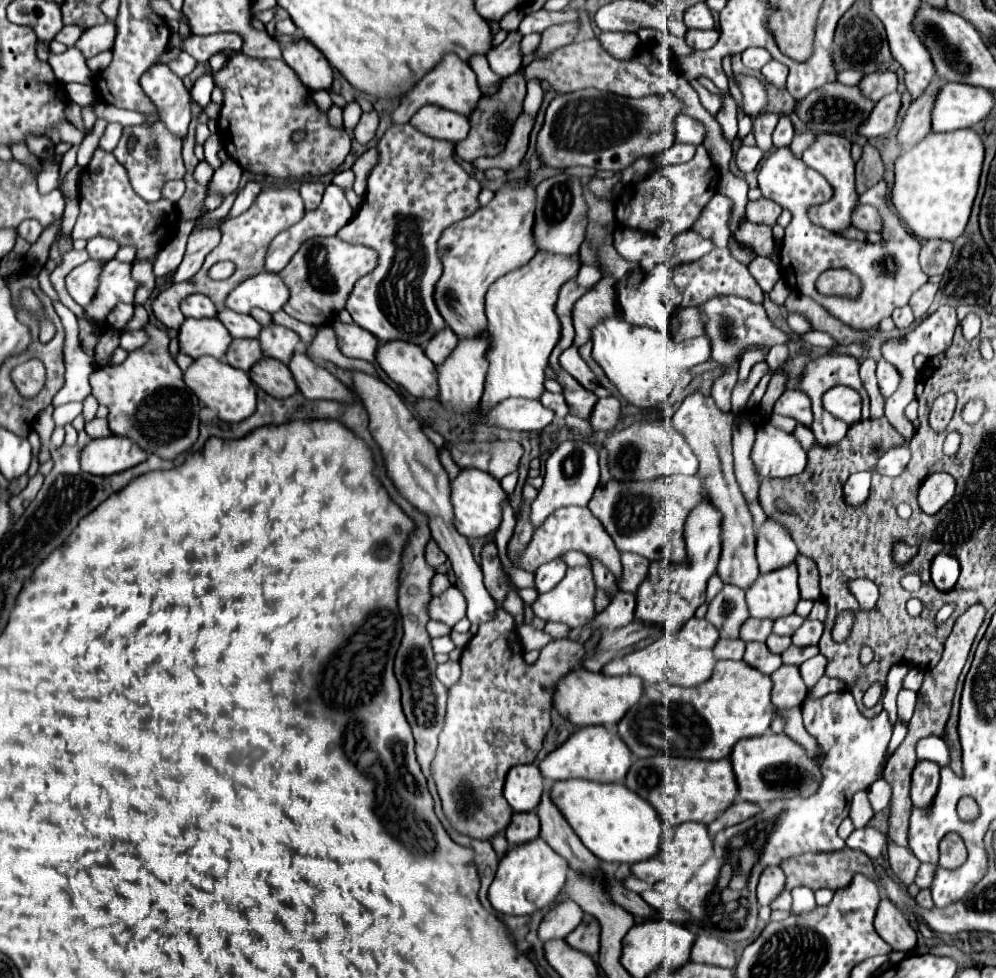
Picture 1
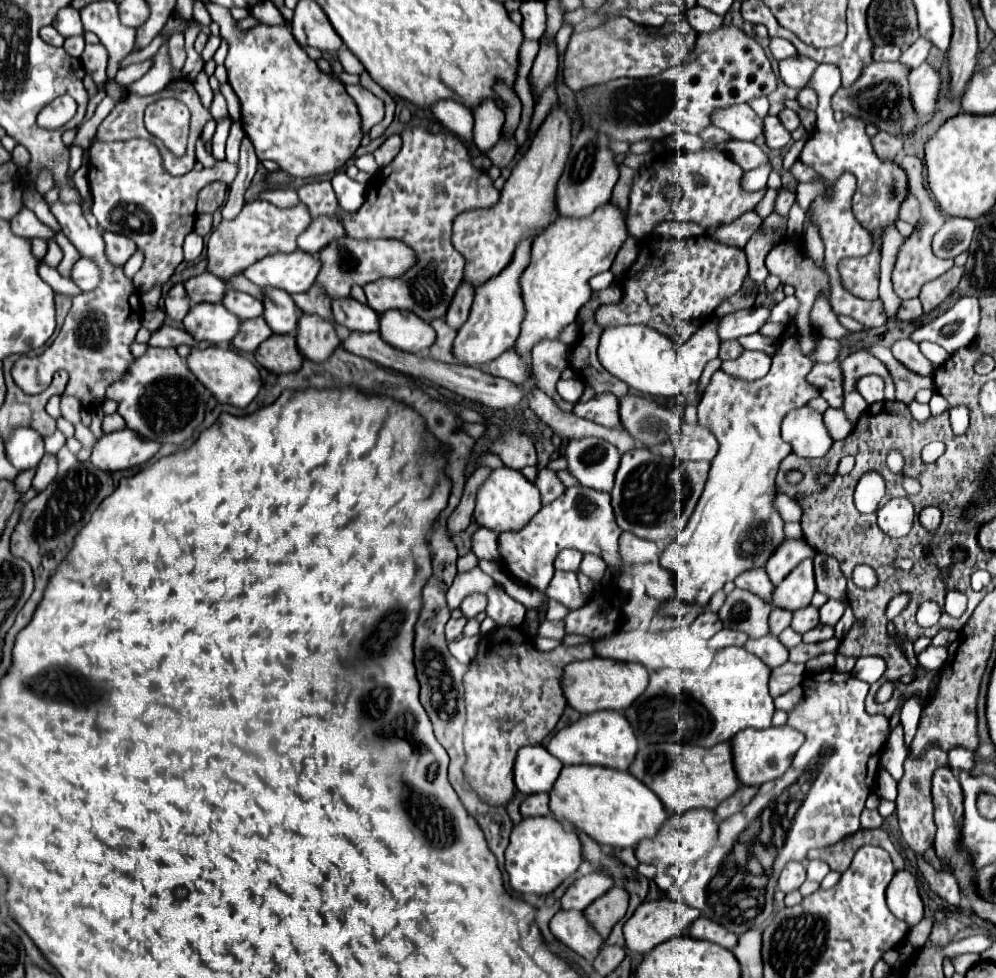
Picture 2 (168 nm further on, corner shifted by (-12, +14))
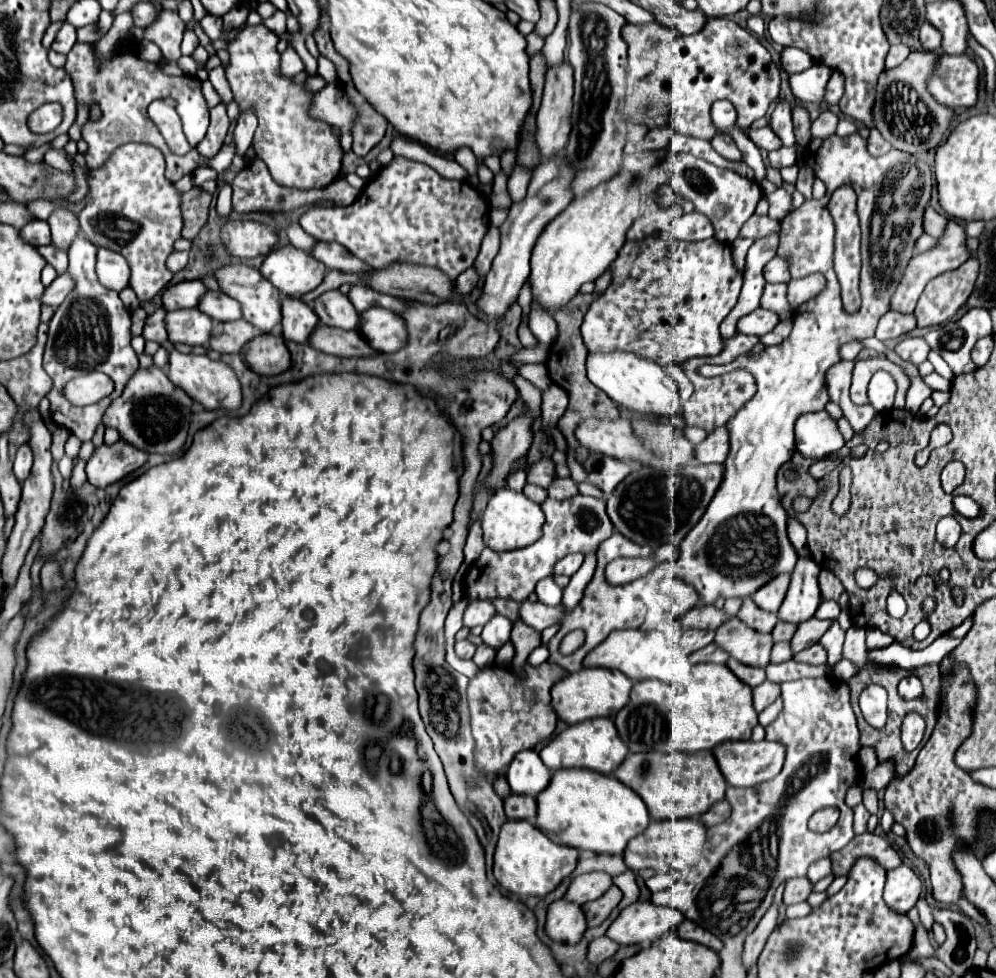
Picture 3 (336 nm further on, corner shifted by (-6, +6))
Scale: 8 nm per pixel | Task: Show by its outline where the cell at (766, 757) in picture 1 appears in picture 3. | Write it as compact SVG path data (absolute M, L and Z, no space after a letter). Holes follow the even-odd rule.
M742 740L742 742L722 742L722 744L714 746L712 754L730 786L748 788L748 786L756 786L760 782L772 780L776 774L780 774L786 752L784 752L784 746L780 746L778 742Z

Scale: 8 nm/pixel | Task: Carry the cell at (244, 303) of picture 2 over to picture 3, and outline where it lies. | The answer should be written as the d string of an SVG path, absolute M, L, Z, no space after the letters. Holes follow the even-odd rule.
M206 292L198 306L198 310L202 310L204 314L208 314L212 320L216 322L230 322L230 320L240 320L242 312L240 312L240 304L236 300L232 300L230 296L222 294L222 292Z

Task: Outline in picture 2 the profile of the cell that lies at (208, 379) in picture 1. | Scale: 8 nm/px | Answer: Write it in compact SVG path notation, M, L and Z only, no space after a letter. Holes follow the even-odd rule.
M208 346L206 350L192 348L192 352L188 356L188 366L190 366L192 374L214 394L214 398L218 402L232 404L236 408L246 408L256 398L256 394L262 386L258 368L248 358L244 358L242 354L238 354L230 348L222 348L222 346Z

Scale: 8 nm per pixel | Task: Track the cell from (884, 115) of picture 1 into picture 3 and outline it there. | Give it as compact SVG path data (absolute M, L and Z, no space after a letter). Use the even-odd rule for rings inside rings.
M968 54L940 58L934 76L928 82L928 90L934 98L954 110L970 108L978 100L980 68Z

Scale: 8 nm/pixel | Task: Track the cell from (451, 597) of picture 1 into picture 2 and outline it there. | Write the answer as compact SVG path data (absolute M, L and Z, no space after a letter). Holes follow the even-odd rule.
M470 594L468 598L464 598L464 602L460 604L460 610L464 612L466 618L474 618L476 614L484 612L486 608L486 596L484 594Z

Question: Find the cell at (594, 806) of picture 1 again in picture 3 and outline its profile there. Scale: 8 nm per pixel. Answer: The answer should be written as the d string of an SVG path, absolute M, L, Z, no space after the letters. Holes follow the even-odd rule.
M562 768L554 772L550 786L536 796L536 802L536 828L552 842L598 854L622 854L628 840L642 834L650 822L646 804L634 790L622 786L614 776L586 768Z

